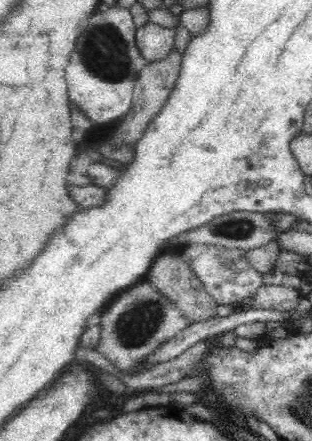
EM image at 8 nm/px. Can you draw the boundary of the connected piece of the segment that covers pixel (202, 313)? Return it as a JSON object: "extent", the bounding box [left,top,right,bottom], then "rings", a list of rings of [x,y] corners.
{"extent":[145,251,218,323],"rings":[[[172,251],[162,253],[156,258],[152,267],[148,270],[145,280],[159,291],[159,294],[165,296],[171,303],[175,303],[181,310],[182,318],[187,321],[196,323],[209,320],[217,315],[218,304],[202,287],[197,278],[190,274],[189,267],[185,266],[185,262],[181,261],[180,257]]]}

